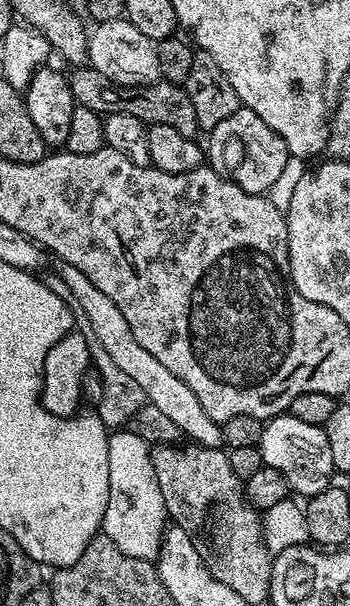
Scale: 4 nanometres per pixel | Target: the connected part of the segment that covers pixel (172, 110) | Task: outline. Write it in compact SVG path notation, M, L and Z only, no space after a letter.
M90 65L72 69L69 74L71 91L78 105L95 111L100 116L113 112L129 112L145 124L169 124L181 132L181 136L195 138L200 133L197 124L197 112L193 112L193 103L182 85L157 81L145 86L116 86L114 82L101 76L101 72L92 70Z

